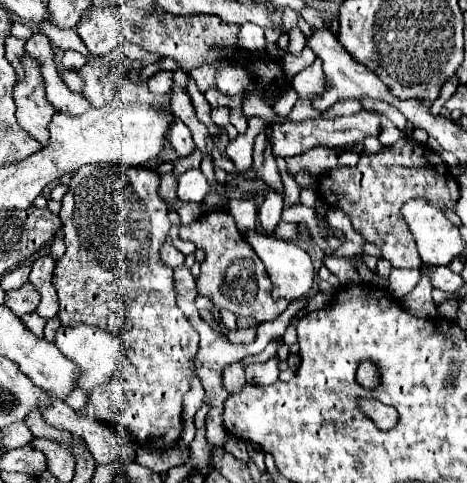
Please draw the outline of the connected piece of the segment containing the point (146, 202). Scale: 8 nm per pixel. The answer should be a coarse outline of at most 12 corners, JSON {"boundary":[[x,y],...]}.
{"boundary":[[78,169],[52,277],[64,327],[128,365],[80,413],[176,447],[198,333],[160,175]]}

